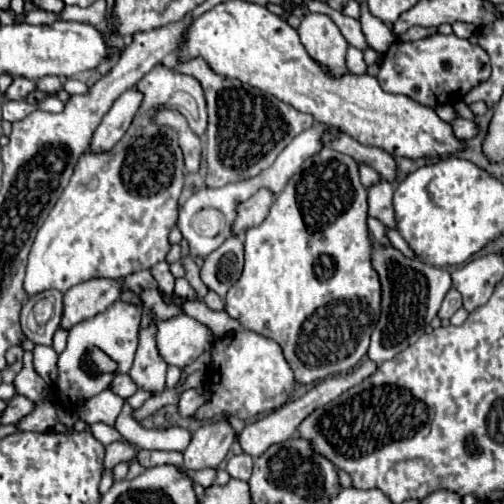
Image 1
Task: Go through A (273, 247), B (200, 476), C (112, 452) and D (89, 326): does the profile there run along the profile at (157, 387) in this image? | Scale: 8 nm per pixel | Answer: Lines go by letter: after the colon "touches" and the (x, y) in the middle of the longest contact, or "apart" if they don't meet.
A: apart
B: apart
C: apart
D: touches (135, 350)

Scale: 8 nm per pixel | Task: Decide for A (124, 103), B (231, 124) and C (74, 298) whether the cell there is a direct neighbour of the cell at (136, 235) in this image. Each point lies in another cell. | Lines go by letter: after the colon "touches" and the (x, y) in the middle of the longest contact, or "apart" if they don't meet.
A: touches (127, 128)
B: touches (202, 90)
C: touches (90, 279)

